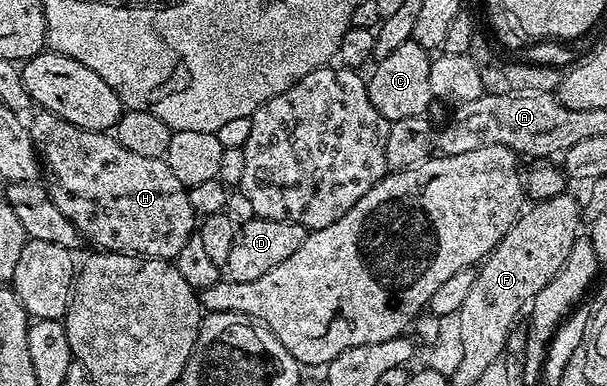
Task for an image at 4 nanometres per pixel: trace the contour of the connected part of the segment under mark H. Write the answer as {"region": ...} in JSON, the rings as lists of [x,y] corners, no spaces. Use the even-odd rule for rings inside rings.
{"region":[[[43,109],[37,110],[35,113],[37,115],[33,117],[32,123],[30,122],[30,134],[42,164],[42,182],[48,188],[48,197],[54,201],[54,205],[58,205],[58,210],[61,211],[63,216],[68,217],[72,224],[76,226],[81,237],[87,242],[89,239],[96,246],[93,248],[96,249],[118,251],[122,255],[142,255],[145,259],[175,260],[176,254],[182,249],[182,245],[197,230],[198,216],[190,205],[189,188],[184,187],[182,181],[178,181],[178,177],[174,177],[174,173],[170,173],[170,165],[164,162],[163,159],[142,157],[139,153],[130,153],[130,149],[118,145],[115,134],[102,131],[87,131],[78,125],[70,125],[70,121],[66,121],[62,117]]]}

